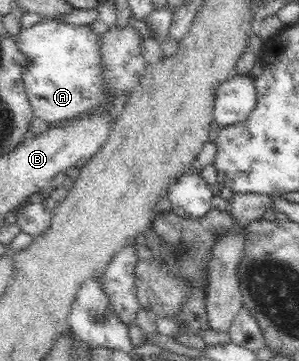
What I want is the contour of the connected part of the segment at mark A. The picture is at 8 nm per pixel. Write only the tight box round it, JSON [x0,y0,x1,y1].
[16,18,108,123]

